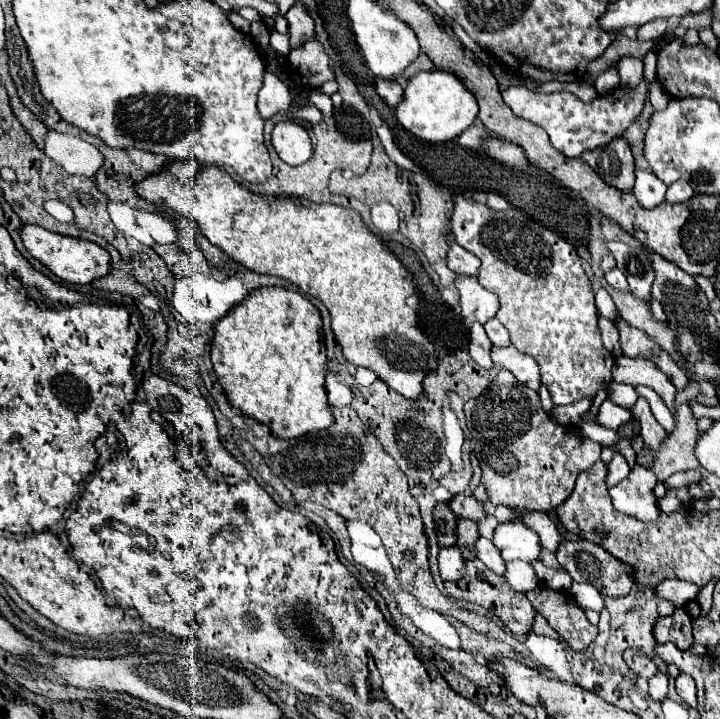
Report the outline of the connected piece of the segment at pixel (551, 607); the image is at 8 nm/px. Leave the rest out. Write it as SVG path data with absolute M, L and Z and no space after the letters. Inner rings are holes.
M539 584L535 590L527 592L527 598L573 650L581 652L597 638L597 626L587 620L585 612L575 604L575 598L569 592L557 592Z

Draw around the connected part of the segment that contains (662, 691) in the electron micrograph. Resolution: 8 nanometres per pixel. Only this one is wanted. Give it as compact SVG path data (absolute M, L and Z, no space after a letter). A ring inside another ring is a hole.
M657 672L651 680L649 680L649 696L653 700L663 700L667 696L667 688L669 688L669 676Z

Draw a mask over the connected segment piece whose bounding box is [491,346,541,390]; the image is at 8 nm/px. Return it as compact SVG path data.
M493 346L491 358L497 366L509 370L521 384L529 386L531 390L539 390L541 372L539 372L539 366L537 366L535 358L531 358L529 354L523 354L519 350L515 350L513 346L509 346L509 348Z

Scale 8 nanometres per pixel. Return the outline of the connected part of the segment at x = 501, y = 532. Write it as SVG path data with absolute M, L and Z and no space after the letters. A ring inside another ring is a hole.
M503 522L497 526L493 544L501 550L501 556L511 560L525 560L533 562L539 560L541 554L541 542L531 528L523 526L523 522Z

